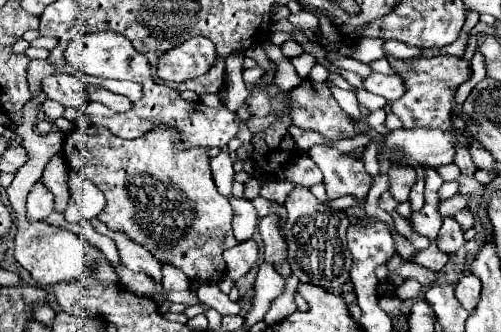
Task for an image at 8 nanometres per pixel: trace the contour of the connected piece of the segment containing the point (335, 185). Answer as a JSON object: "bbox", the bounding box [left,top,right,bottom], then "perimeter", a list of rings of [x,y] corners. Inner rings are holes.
{"bbox":[309,146,373,206],"perimeter":[[[313,146],[309,150],[309,158],[323,172],[323,184],[331,200],[341,196],[355,196],[361,202],[361,206],[365,204],[373,180],[365,172],[363,160],[357,160],[327,146]]]}

